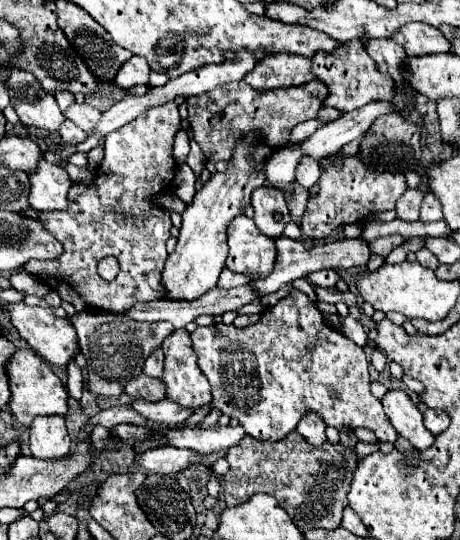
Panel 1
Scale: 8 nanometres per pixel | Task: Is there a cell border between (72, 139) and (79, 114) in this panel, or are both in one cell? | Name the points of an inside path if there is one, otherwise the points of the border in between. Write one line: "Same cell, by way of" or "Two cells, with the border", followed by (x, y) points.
Two cells, with the border (66, 120), (73, 121), (73, 123), (75, 123), (77, 127), (80, 127), (81, 129), (83, 129), (83, 131), (86, 132)

